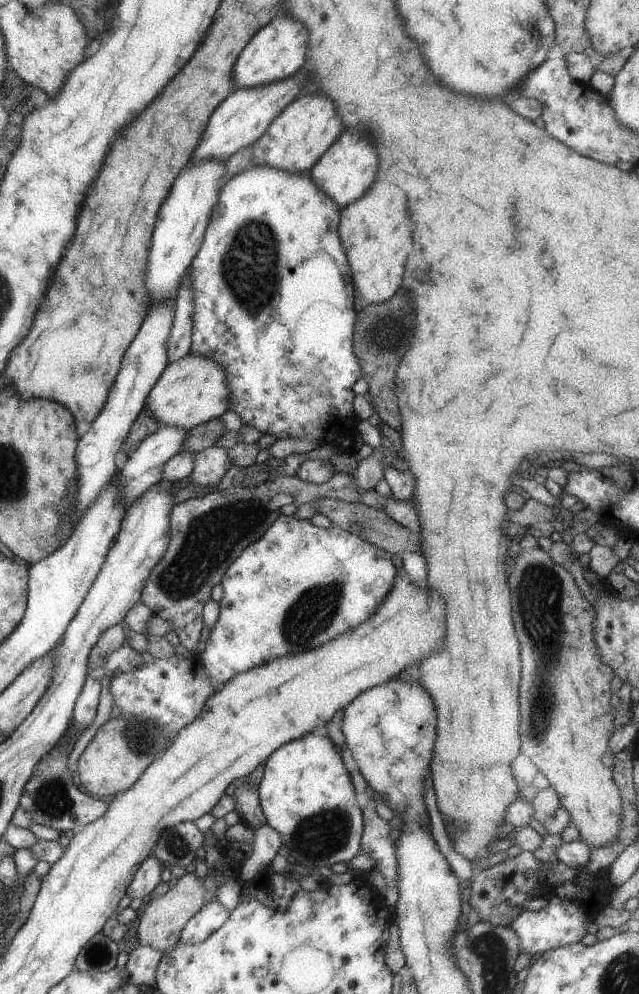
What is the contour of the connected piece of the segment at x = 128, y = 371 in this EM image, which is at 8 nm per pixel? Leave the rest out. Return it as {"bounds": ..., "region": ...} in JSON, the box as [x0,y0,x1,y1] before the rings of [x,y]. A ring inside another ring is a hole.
{"bounds":[72,300,176,529],"region":[[[170,300],[164,304],[151,304],[142,326],[138,329],[136,338],[130,343],[122,357],[118,376],[110,387],[104,408],[98,414],[98,418],[92,422],[88,432],[78,439],[76,447],[78,490],[76,490],[76,506],[72,514],[72,520],[74,520],[72,529],[80,522],[82,514],[86,514],[86,510],[96,502],[104,486],[112,482],[117,472],[116,453],[123,447],[132,422],[147,406],[147,398],[152,388],[170,363],[166,342],[174,326],[174,310],[176,310],[175,302],[170,302]]]}

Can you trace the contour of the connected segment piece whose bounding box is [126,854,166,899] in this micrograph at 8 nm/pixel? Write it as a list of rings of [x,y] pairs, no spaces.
[[[151,854],[138,867],[126,894],[130,898],[146,898],[162,882],[162,871],[166,865]]]

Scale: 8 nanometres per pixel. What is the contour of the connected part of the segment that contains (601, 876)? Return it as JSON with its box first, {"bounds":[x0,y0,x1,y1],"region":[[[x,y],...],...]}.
{"bounds":[509,869,613,956],"region":[[[607,869],[595,872],[590,878],[580,878],[578,874],[571,882],[556,885],[552,898],[544,908],[538,912],[524,911],[512,920],[509,927],[520,940],[520,953],[534,956],[538,952],[554,950],[570,943],[580,943],[587,934],[588,922],[594,923],[602,909],[610,904],[613,888]]]}

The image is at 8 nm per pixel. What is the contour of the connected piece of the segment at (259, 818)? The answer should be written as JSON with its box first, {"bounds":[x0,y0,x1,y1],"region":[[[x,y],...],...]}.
{"bounds":[233,783,267,828],"region":[[[243,783],[236,788],[233,797],[236,800],[235,811],[241,822],[251,828],[267,824],[260,804],[259,788]]]}

